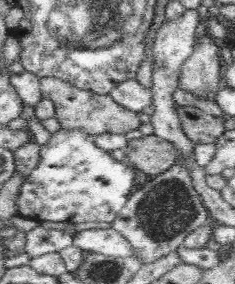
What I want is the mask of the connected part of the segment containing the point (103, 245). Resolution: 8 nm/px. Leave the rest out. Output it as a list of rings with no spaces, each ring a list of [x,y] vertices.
[[[90,228],[90,230],[80,230],[73,236],[73,246],[80,248],[85,253],[100,253],[114,258],[126,258],[136,254],[131,250],[126,238],[122,237],[116,230],[108,228]]]

